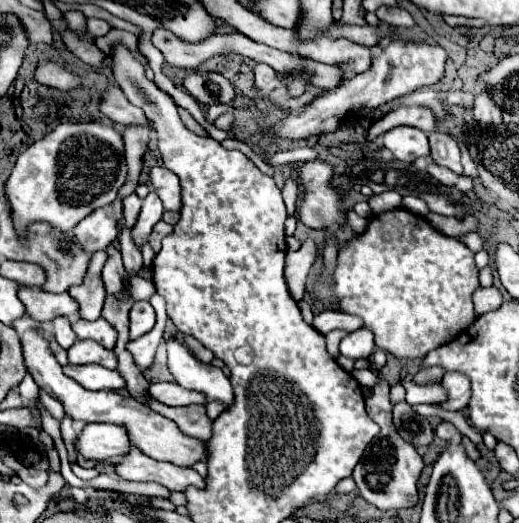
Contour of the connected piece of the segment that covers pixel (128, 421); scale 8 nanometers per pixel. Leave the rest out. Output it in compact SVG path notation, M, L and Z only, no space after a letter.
M28 330L22 336L22 350L24 350L24 360L26 360L26 368L32 374L34 382L38 384L40 390L44 390L46 394L50 394L52 398L60 400L64 406L66 416L70 416L72 420L80 420L80 422L106 422L106 424L116 424L116 426L124 426L130 438L130 444L134 444L136 448L140 448L146 456L154 458L154 460L166 460L166 462L174 462L176 466L192 466L194 462L204 458L204 444L200 440L194 438L186 438L178 426L174 426L174 422L170 422L168 418L160 416L158 412L154 412L150 406L134 400L132 396L122 396L118 392L112 390L86 390L82 388L78 382L74 382L72 378L62 374L62 366L56 362L54 354L48 348L48 342L36 332L36 330Z

